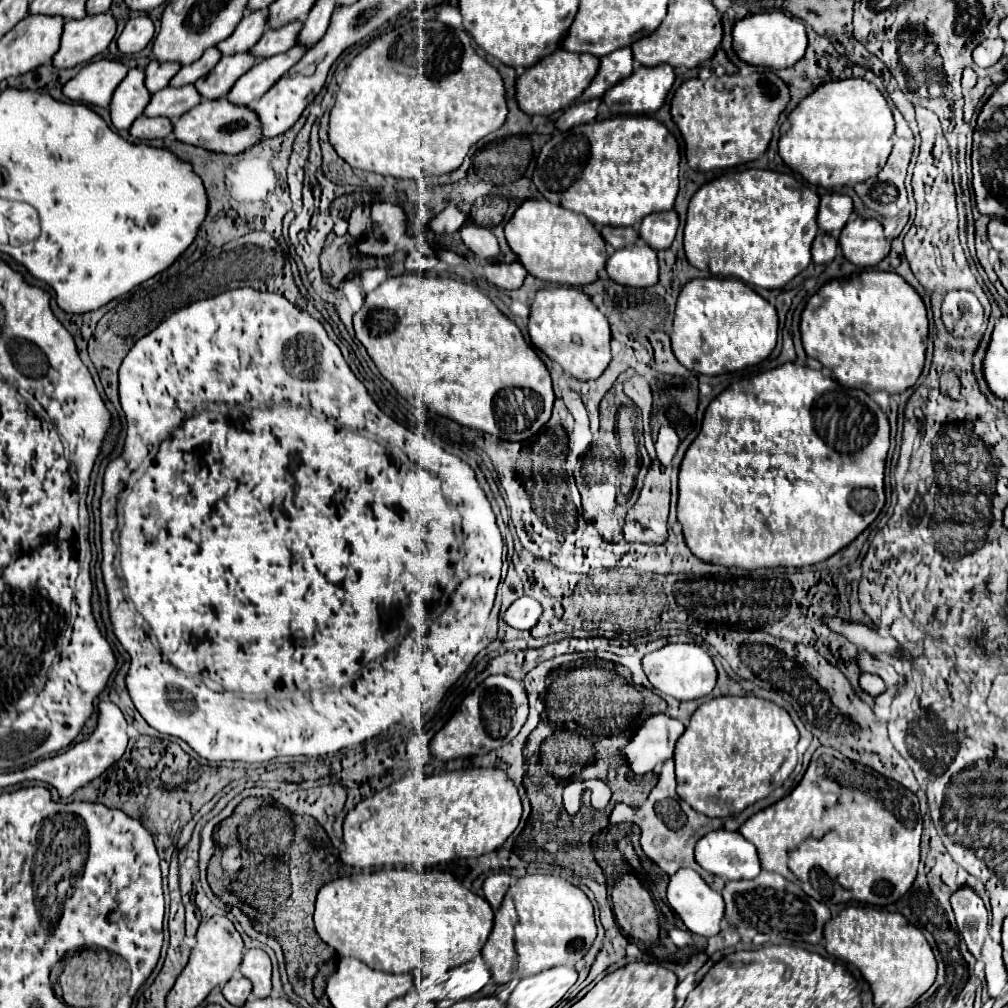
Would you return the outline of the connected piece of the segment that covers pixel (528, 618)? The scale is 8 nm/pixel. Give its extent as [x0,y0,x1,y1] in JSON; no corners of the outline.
[504,596,542,630]

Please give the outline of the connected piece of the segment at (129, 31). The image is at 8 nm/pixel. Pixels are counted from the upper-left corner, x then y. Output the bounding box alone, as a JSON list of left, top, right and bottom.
[118,14,154,54]

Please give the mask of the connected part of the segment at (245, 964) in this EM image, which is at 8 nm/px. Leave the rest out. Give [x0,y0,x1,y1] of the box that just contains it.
[240,950,272,998]

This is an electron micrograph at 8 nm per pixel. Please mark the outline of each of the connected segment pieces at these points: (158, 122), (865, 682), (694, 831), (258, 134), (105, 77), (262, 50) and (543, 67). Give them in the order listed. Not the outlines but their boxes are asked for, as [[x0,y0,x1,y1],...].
[[130,116,172,140],[860,674,886,698],[610,760,724,892],[174,98,262,154],[62,60,130,108],[250,20,302,58],[516,48,600,116]]

